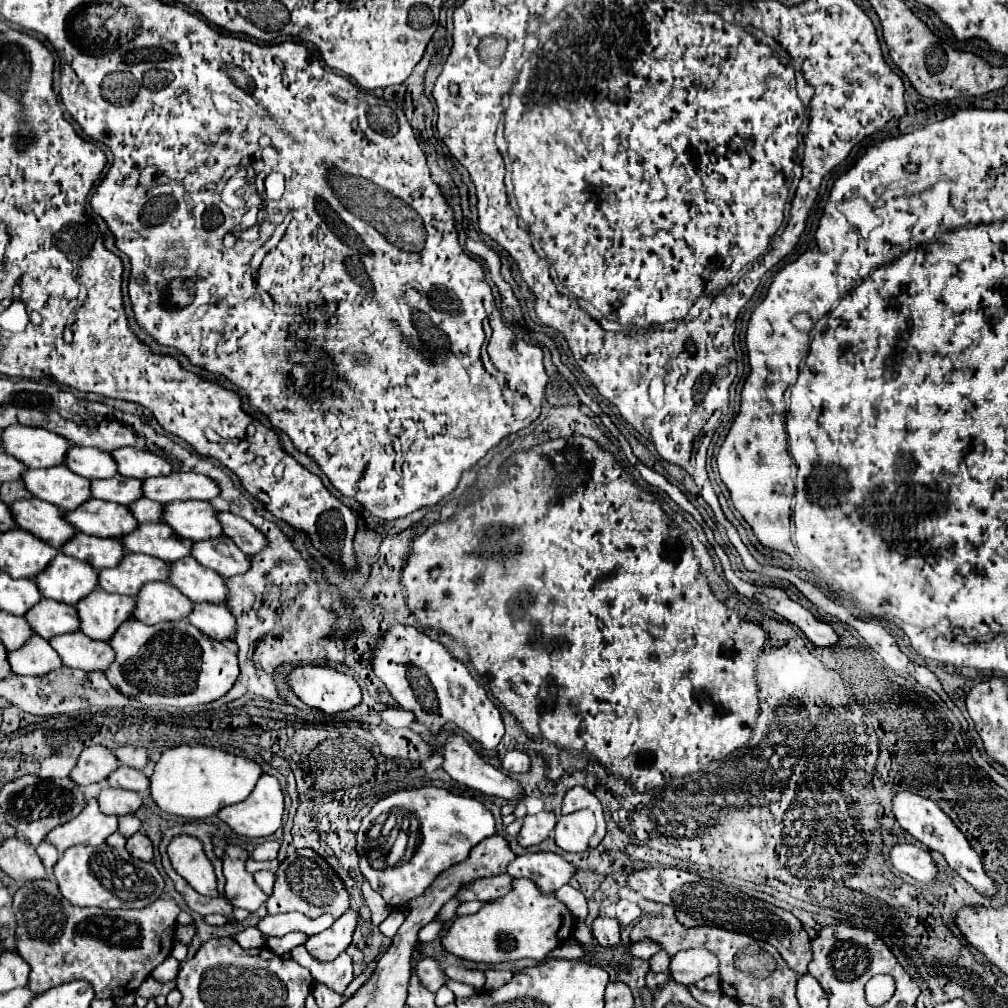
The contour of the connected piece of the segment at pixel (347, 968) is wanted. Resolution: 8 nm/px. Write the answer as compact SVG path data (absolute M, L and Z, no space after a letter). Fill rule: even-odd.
M299 945L291 951L291 957L299 965L307 967L315 981L325 983L327 987L331 987L339 995L343 995L347 985L353 981L353 963L351 963L351 957L347 953L341 953L337 959L333 959L329 963L319 963L307 953L305 945Z

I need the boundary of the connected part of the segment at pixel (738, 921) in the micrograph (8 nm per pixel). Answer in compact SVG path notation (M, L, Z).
M663 867L641 869L627 877L627 885L633 891L641 893L645 899L673 905L673 909L677 911L677 919L685 927L715 925L715 927L747 933L755 939L759 939L759 931L763 931L765 941L775 945L775 949L781 953L781 957L797 975L807 973L807 963L811 961L811 947L809 947L811 937L801 929L799 919L785 909L779 909L771 903L749 897L747 893L735 887L729 887L725 883L703 879L699 875L681 871L681 869L663 869Z

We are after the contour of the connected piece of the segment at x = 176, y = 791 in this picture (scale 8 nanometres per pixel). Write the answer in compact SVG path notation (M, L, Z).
M181 745L167 749L157 761L155 773L151 775L151 795L165 813L187 819L205 819L217 815L219 809L227 805L247 799L261 775L263 769L253 759L231 755L215 747Z

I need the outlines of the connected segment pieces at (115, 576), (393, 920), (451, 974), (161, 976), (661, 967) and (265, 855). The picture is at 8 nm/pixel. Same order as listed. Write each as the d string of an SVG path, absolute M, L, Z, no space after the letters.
M127 553L123 557L123 563L119 563L119 567L99 571L99 587L103 591L129 597L135 597L141 585L149 581L167 581L167 579L169 579L169 563L139 553Z
M391 911L391 915L379 925L379 929L381 929L381 933L385 935L385 937L389 937L389 939L393 939L395 937L395 933L397 933L397 929L403 925L403 913L401 911Z
M447 967L445 975L449 979L473 985L475 989L483 989L485 985L485 973L481 969L467 969L467 967Z
M169 955L159 967L153 969L151 977L157 979L157 981L161 981L161 983L167 983L167 981L171 981L171 979L177 977L177 971L179 971L179 961Z
M655 955L649 959L649 965L651 965L651 971L665 973L669 969L669 957L667 955Z
M263 841L263 843L257 843L251 851L251 859L255 861L267 861L267 859L275 859L277 857L277 851L279 851L279 841Z

